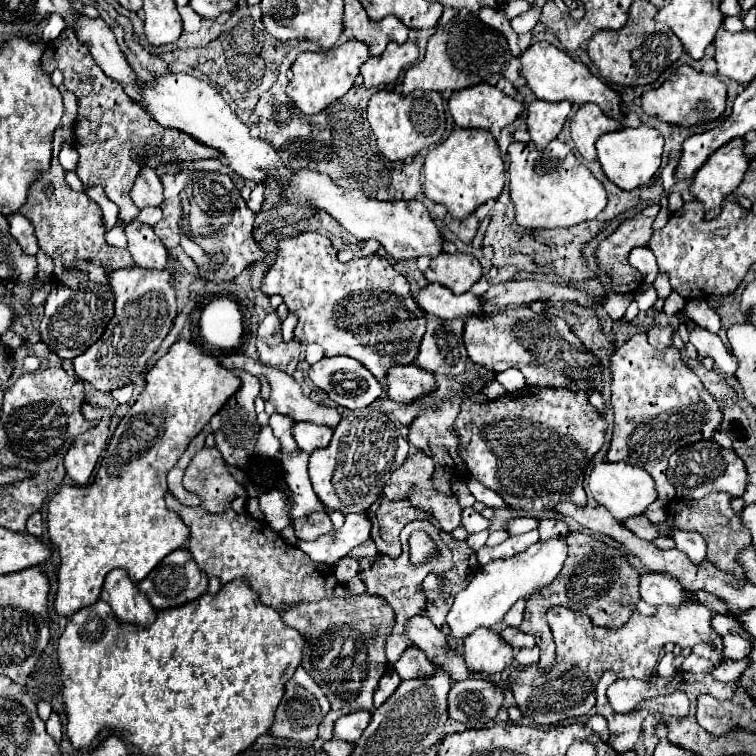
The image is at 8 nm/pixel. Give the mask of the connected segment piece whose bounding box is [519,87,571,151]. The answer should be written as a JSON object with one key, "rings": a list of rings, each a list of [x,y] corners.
{"rings":[[[521,87],[519,93],[525,97],[527,105],[527,129],[531,135],[531,141],[539,151],[543,151],[563,129],[563,123],[571,111],[569,101],[559,101],[559,103],[549,103],[549,101],[539,101],[529,87]]]}

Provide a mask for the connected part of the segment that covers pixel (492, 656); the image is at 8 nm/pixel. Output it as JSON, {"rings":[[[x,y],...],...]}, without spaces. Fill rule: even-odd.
{"rings":[[[483,627],[465,639],[463,659],[471,675],[495,675],[511,665],[513,651],[495,631]]]}

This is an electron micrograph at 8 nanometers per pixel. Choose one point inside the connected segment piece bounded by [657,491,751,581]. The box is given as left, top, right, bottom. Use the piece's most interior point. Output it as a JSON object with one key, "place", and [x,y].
{"place":[712,516]}

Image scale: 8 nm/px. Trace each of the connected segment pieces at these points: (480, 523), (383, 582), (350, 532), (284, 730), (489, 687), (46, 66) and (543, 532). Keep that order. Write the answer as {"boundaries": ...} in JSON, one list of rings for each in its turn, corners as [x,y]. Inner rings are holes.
{"boundaries":[[[[469,507],[469,509],[463,509],[463,513],[461,513],[461,525],[463,525],[469,533],[489,529],[489,521],[487,521],[485,517],[481,517],[479,513],[475,513],[471,507]]],[[[427,519],[414,520],[403,529],[403,553],[397,557],[397,559],[391,559],[389,555],[377,555],[375,559],[369,559],[369,557],[361,557],[359,559],[359,579],[365,583],[365,589],[369,595],[379,595],[383,599],[387,599],[387,603],[393,607],[395,611],[395,625],[393,625],[393,631],[391,635],[387,637],[387,647],[385,647],[385,653],[387,653],[387,659],[389,663],[395,663],[395,659],[399,659],[401,651],[405,651],[411,641],[405,637],[405,619],[409,619],[409,615],[417,615],[417,613],[423,613],[425,609],[425,599],[423,599],[423,579],[427,573],[445,573],[447,569],[451,569],[451,551],[445,547],[445,543],[441,541],[441,535],[439,535],[439,529],[435,525],[431,525]],[[415,529],[423,529],[435,543],[437,547],[437,553],[431,555],[425,563],[419,563],[419,565],[413,565],[411,559],[409,559],[409,535],[415,531]]],[[[351,513],[345,517],[345,525],[337,531],[323,535],[323,539],[317,539],[315,543],[305,543],[297,541],[297,547],[305,551],[313,561],[325,563],[325,565],[335,565],[345,553],[349,553],[353,547],[365,543],[371,533],[371,521],[365,513]]],[[[291,679],[285,685],[285,695],[277,707],[275,723],[269,729],[269,735],[313,743],[317,739],[317,727],[321,719],[323,713],[317,699]]],[[[469,677],[451,687],[451,719],[465,723],[469,729],[481,729],[501,709],[505,691],[485,679]]],[[[67,27],[55,41],[47,43],[45,55],[41,59],[41,68],[48,74],[60,70],[67,90],[79,101],[79,113],[73,123],[73,147],[79,153],[79,161],[75,167],[77,177],[85,187],[103,185],[107,197],[117,203],[119,219],[123,223],[129,223],[137,217],[137,205],[129,197],[129,191],[143,167],[151,167],[157,171],[163,165],[171,163],[221,157],[219,151],[213,151],[213,147],[199,143],[195,137],[179,129],[161,127],[149,115],[145,115],[143,109],[125,93],[123,87],[105,75],[87,51],[87,47],[83,47],[83,43],[75,39],[71,27]]],[[[537,519],[539,527],[539,541],[547,541],[547,539],[553,539],[553,537],[561,537],[561,535],[567,535],[569,533],[569,527],[567,523],[555,523],[555,519]]]]}

